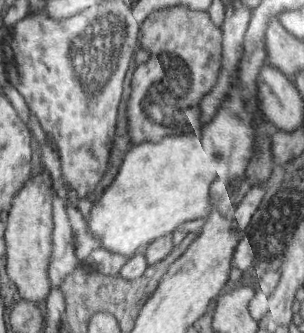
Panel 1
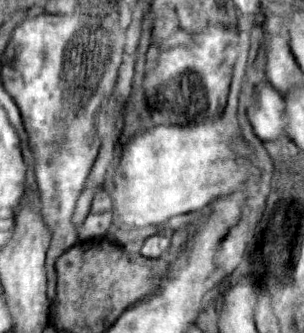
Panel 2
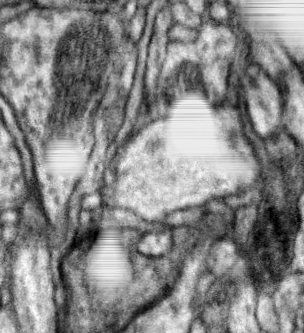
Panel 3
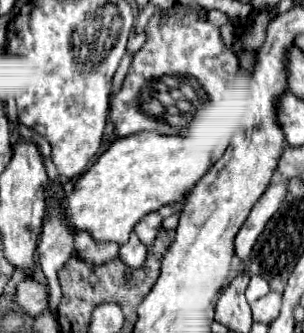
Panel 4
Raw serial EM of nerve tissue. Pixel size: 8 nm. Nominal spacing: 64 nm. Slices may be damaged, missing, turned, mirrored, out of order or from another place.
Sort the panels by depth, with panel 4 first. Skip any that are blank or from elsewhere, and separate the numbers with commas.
4, 1, 2, 3

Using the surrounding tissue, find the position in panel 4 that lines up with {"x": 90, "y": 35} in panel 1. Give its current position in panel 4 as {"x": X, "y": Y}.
{"x": 87, "y": 29}

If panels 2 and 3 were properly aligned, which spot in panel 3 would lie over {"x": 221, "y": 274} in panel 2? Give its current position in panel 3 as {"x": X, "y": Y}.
{"x": 222, "y": 269}

